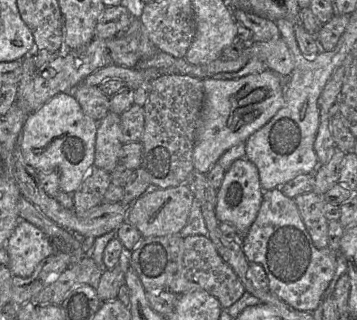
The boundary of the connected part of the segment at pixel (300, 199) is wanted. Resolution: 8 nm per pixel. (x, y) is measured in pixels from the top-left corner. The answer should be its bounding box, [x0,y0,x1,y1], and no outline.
[294,191,329,249]

